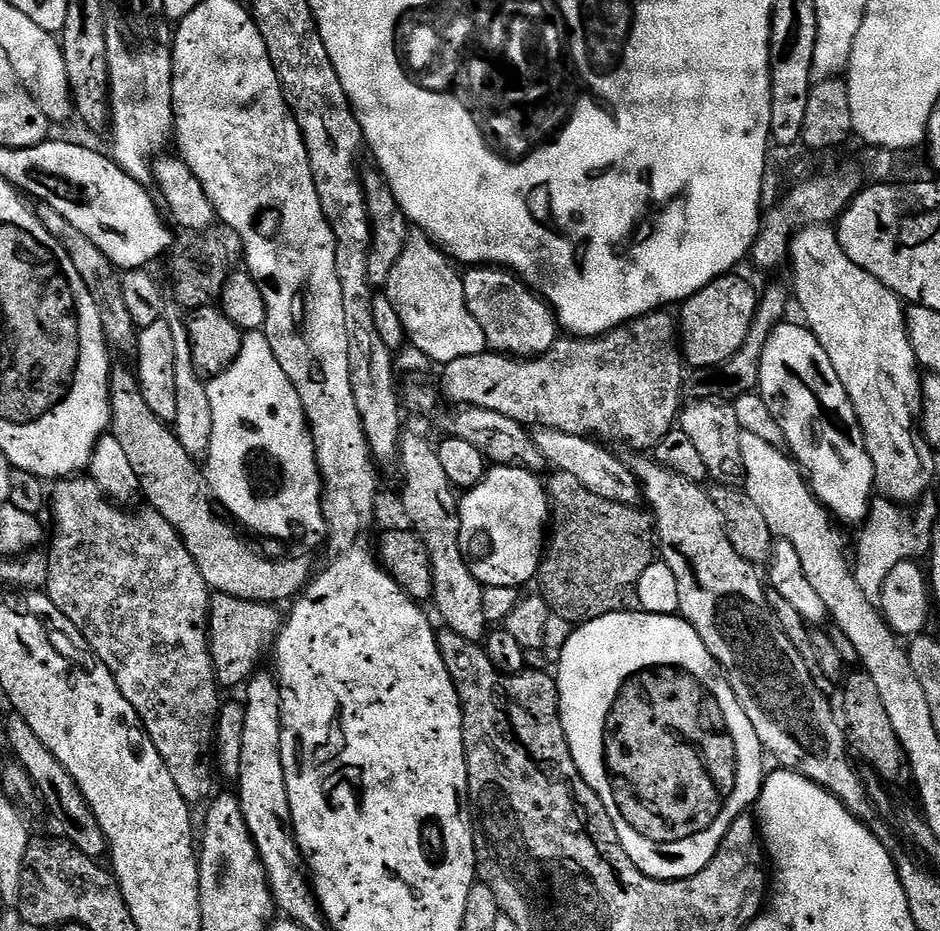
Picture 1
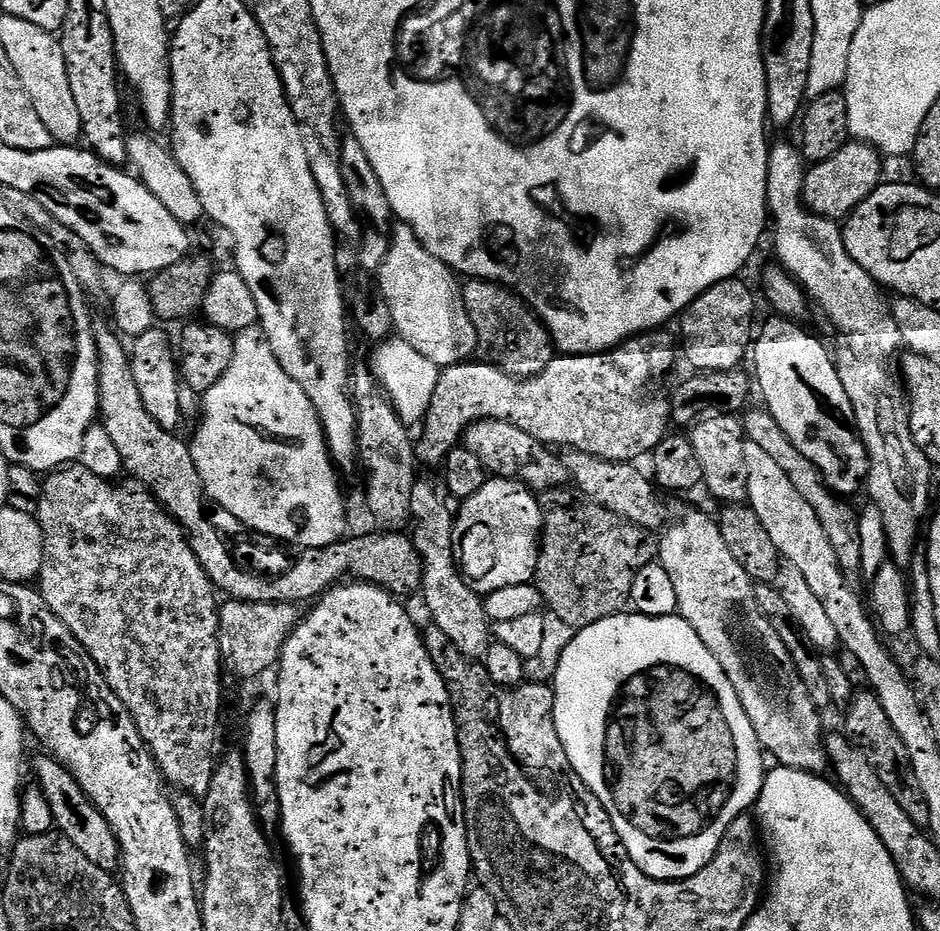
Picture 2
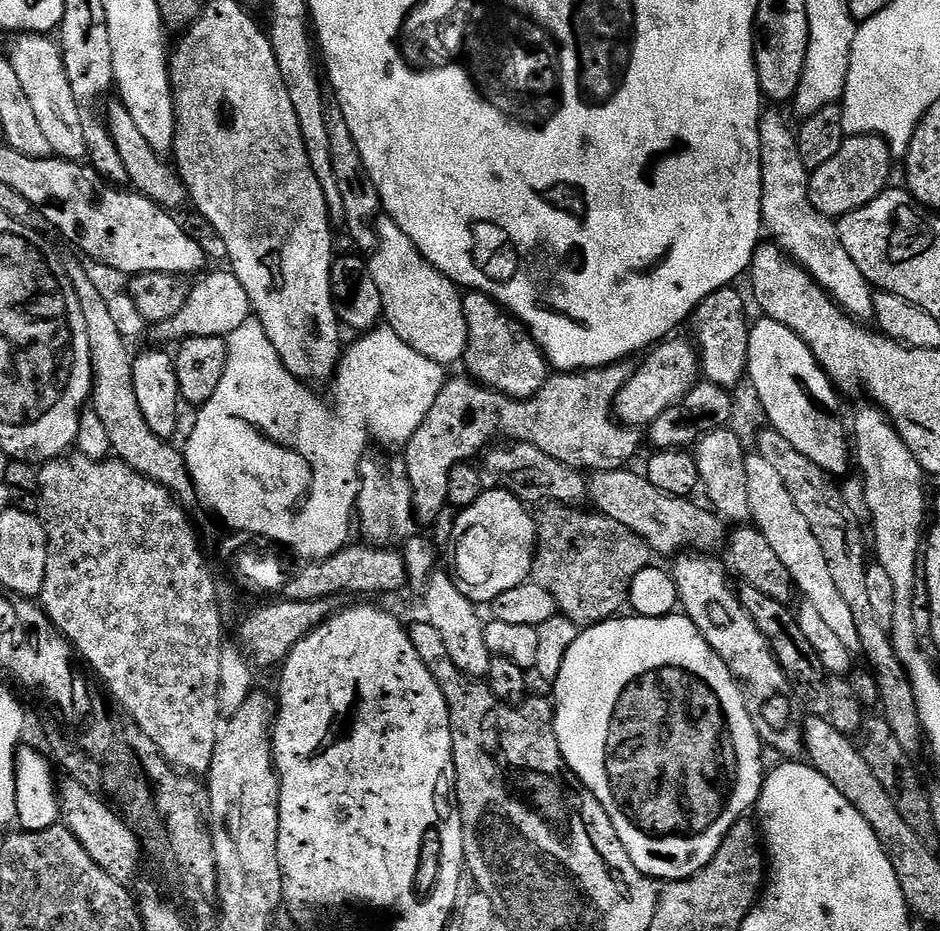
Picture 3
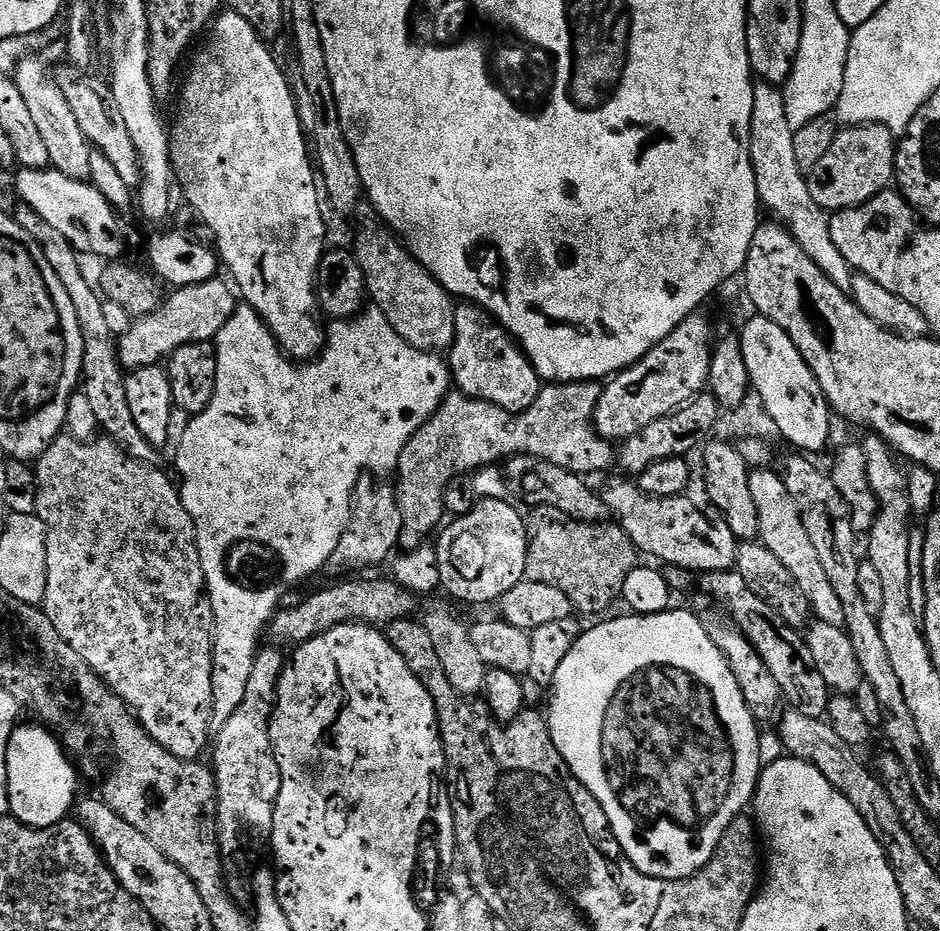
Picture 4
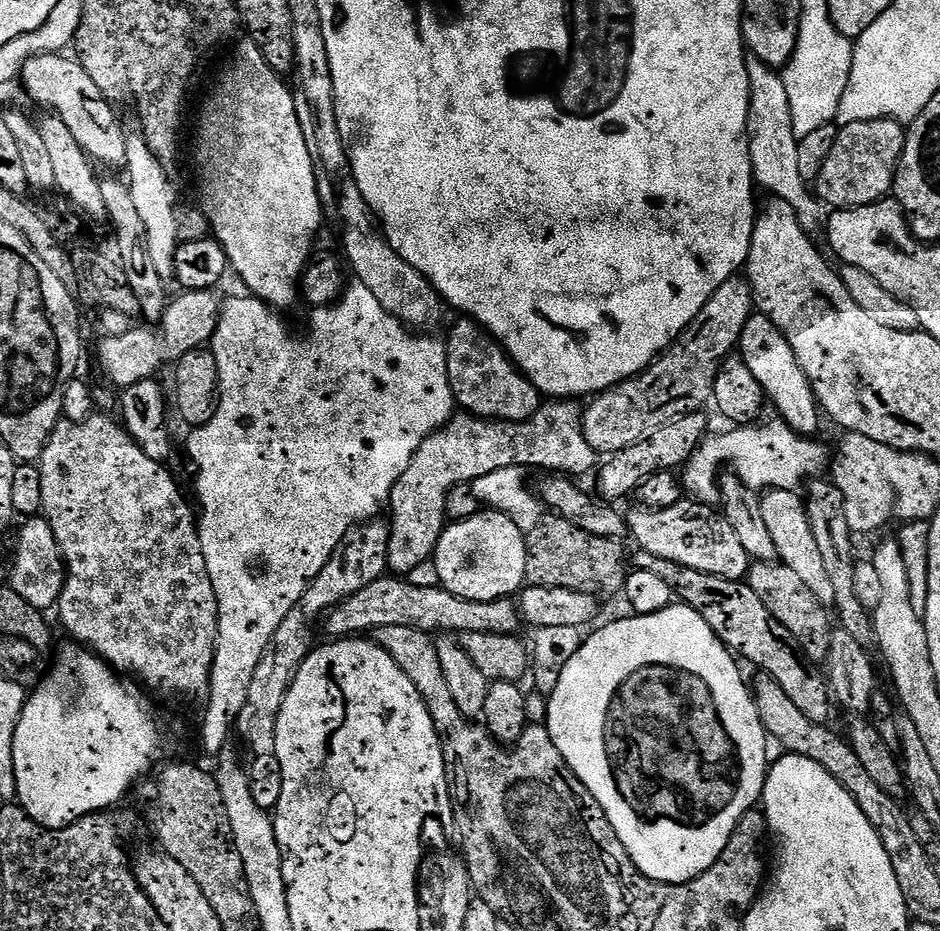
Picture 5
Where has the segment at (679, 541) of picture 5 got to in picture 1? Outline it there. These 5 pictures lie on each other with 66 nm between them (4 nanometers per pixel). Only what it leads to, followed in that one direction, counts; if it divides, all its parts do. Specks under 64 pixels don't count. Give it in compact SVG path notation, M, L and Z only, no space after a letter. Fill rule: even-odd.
M542 428L535 433L534 439L538 450L542 454L545 465L551 466L555 471L565 472L573 478L578 478L590 494L598 494L598 498L606 498L610 502L627 504L637 503L642 496L642 489L637 481L635 473L627 468L612 452L607 452L603 443L586 436L566 434L562 430ZM604 447L604 448L603 448ZM553 464L553 465L552 465Z

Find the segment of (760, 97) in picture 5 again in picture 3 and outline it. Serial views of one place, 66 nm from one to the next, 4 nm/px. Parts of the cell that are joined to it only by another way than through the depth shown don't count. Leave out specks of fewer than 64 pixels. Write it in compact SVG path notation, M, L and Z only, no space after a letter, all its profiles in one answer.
M765 111L760 117L760 157L762 158L762 214L767 235L769 232L772 235L769 237L779 244L792 259L797 260L849 316L871 317L874 289L862 274L862 270L854 266L854 258L846 254L846 246L842 246L840 229L834 223L833 217L824 215L819 208L812 205L812 199L808 196L810 169L802 162L796 132L776 112Z

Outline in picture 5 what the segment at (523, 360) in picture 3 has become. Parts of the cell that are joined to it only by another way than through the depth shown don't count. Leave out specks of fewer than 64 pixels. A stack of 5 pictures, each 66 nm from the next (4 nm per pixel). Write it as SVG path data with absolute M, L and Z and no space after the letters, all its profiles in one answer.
M460 318L460 321L446 335L446 366L450 378L452 399L463 411L471 416L480 416L483 420L505 420L506 422L522 422L529 420L542 403L542 394L528 381L528 377L516 367L516 363L508 357L500 341L494 339L482 325L475 320Z

